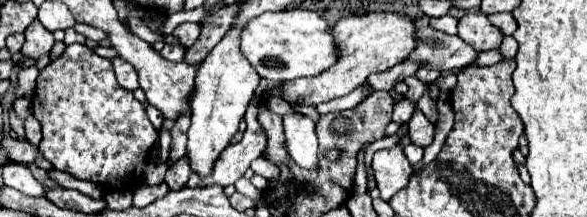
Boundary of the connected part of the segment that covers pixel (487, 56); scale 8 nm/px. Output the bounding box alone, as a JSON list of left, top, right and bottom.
[475,50,503,66]

